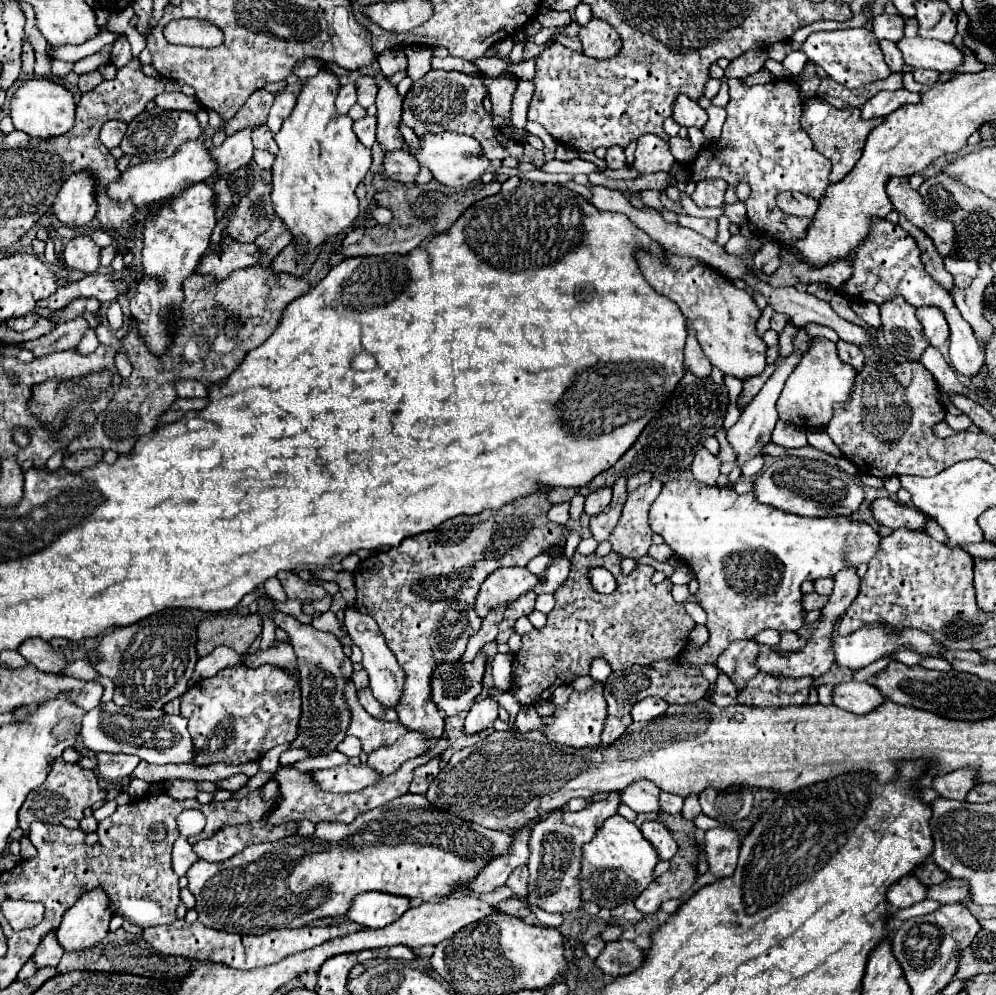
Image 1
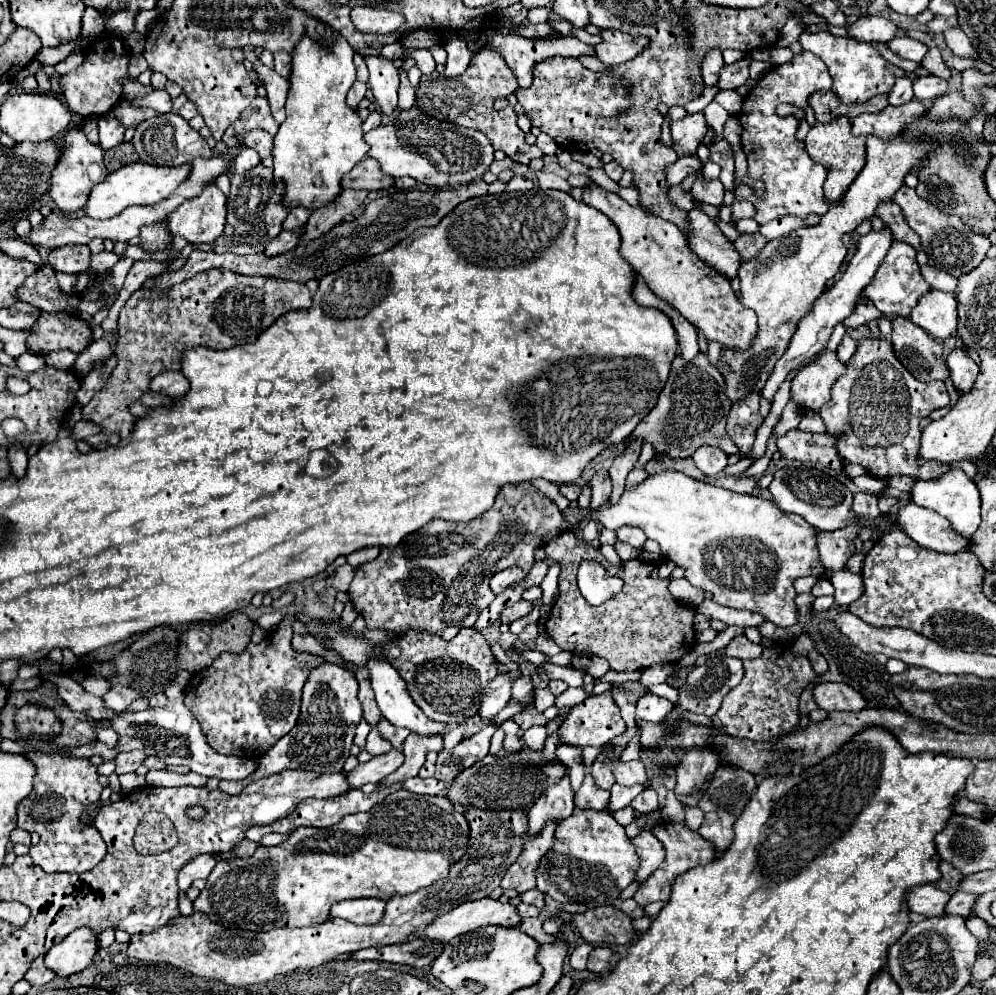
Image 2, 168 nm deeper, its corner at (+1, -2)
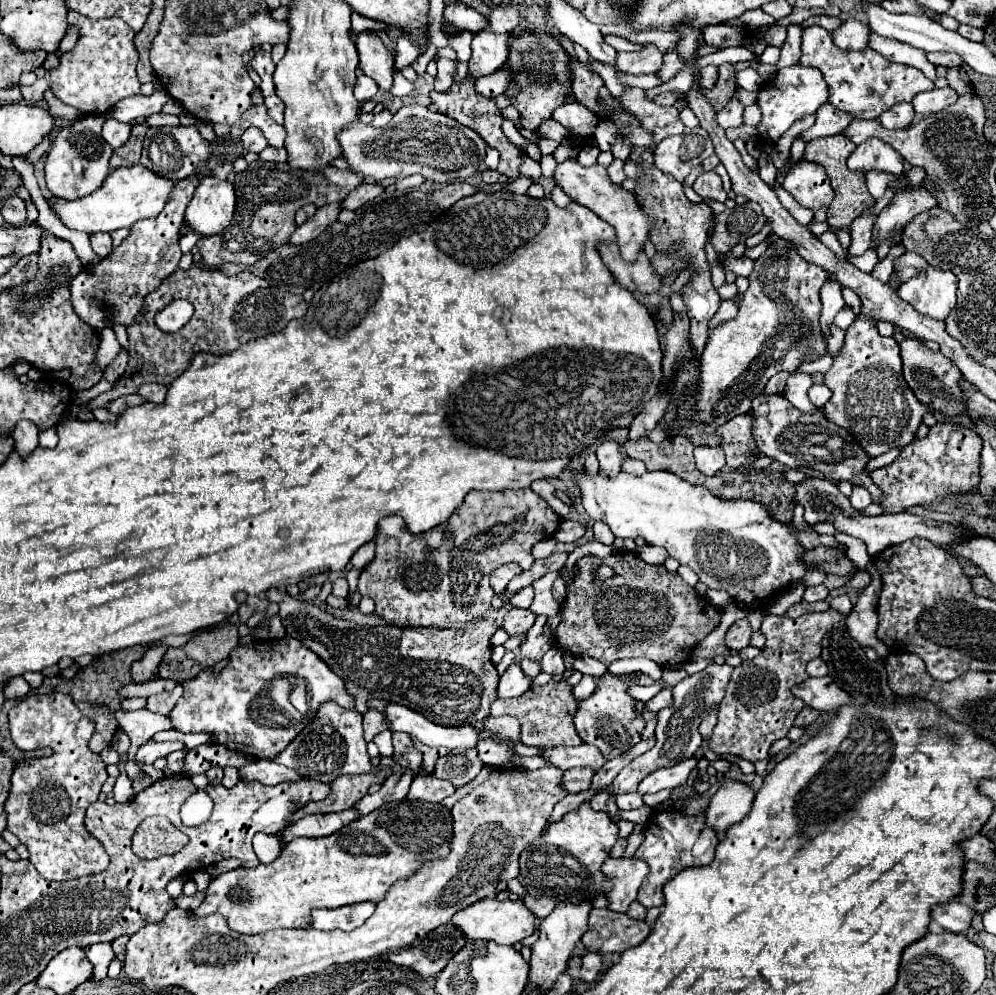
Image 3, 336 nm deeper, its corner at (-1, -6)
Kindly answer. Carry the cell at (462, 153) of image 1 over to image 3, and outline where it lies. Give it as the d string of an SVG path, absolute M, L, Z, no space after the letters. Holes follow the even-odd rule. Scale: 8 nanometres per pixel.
M424 105L402 107L382 129L364 125L356 119L338 133L338 143L342 147L342 157L352 171L362 177L372 177L376 181L410 177L414 173L420 173L428 181L446 183L452 179L472 177L474 173L486 169L484 139L476 131Z

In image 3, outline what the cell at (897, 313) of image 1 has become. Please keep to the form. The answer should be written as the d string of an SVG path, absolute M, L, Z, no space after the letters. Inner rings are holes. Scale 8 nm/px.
M904 339L900 343L900 355L902 355L902 371L908 387L916 395L920 403L926 403L934 413L940 413L944 419L954 419L958 415L968 417L968 409L962 403L962 389L960 389L960 379L962 373L948 361L944 359L942 353L930 351L924 341L920 339Z

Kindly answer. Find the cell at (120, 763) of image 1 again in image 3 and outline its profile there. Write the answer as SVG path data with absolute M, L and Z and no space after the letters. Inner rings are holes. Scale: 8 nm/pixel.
M148 741L144 743L138 753L136 753L136 761L138 763L154 763L158 757L166 757L172 751L180 751L184 745L180 741L172 741L172 743L156 743L156 741Z

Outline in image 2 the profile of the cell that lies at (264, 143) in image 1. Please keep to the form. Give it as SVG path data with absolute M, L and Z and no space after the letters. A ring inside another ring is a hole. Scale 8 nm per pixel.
M250 131L244 137L244 145L256 149L258 155L262 159L266 159L266 157L270 157L270 151L272 151L272 135L268 131Z

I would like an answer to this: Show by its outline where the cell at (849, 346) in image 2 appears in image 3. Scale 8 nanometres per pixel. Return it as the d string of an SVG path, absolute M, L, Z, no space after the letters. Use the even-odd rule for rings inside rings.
M830 323L828 333L826 333L826 343L828 343L828 353L836 355L838 347L842 347L842 343L844 343L844 331L840 327L836 327L834 323Z

